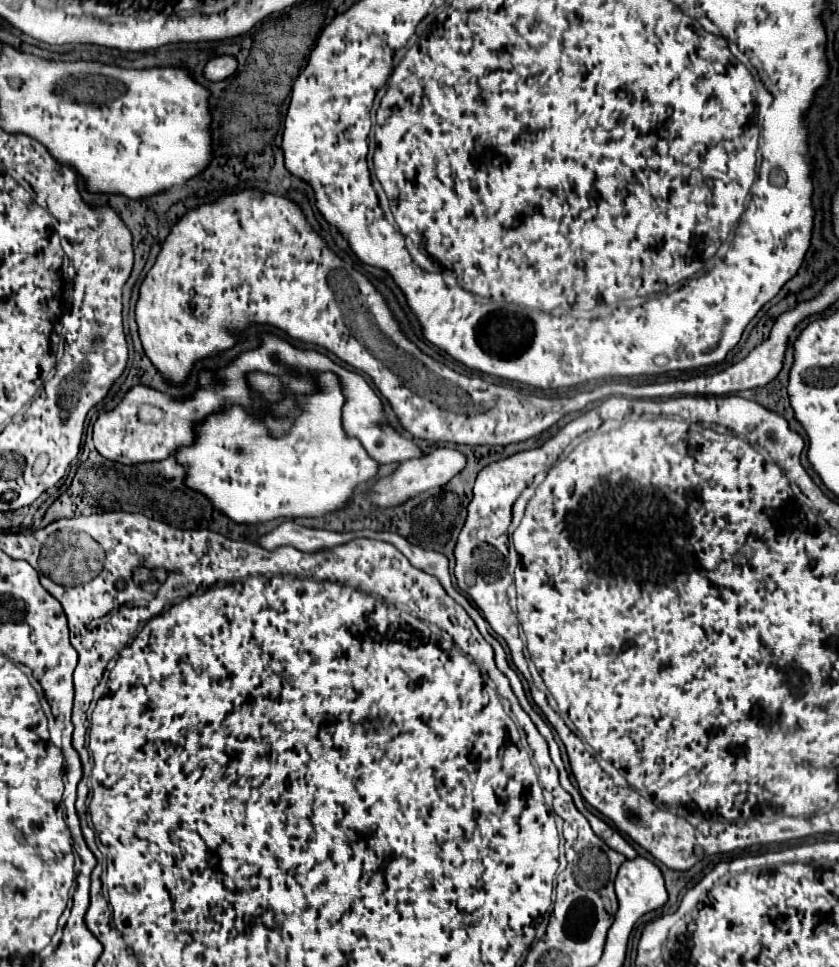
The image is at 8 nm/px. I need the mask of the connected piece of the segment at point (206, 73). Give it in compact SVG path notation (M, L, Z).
M223 55L223 57L215 57L211 59L205 69L203 69L203 77L209 79L209 81L223 81L227 79L231 73L235 73L237 69L237 61L229 55Z

